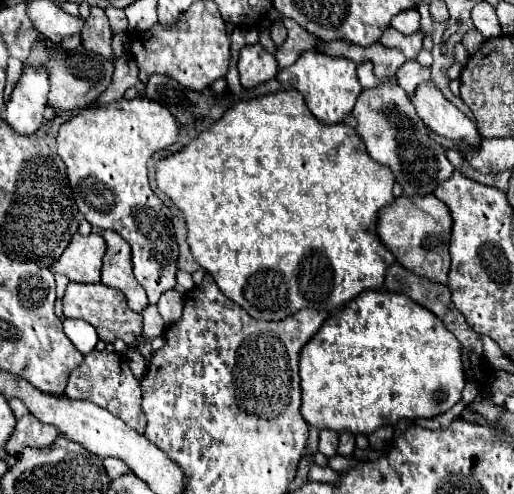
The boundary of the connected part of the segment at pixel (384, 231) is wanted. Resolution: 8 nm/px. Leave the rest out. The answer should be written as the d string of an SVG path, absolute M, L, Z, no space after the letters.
M402 195L378 213L376 227L378 227L376 233L380 241L388 251L392 251L392 255L402 267L406 267L408 271L420 277L446 283L448 267L450 267L448 245L450 245L452 217L442 201L438 201L434 195L422 195L422 197Z

